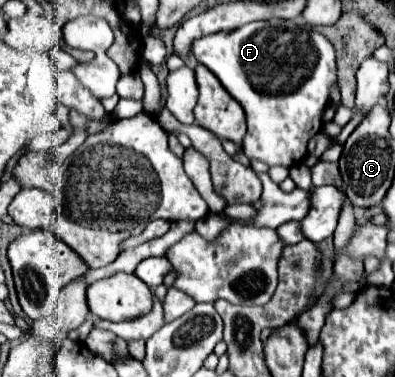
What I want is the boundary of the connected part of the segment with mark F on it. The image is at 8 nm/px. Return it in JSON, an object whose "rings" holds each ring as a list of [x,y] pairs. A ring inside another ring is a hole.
{"rings":[[[268,19],[254,21],[236,31],[220,31],[216,35],[202,37],[194,41],[192,49],[198,63],[206,65],[224,85],[224,89],[242,105],[246,113],[246,137],[242,141],[244,155],[252,161],[264,161],[266,165],[292,167],[308,155],[308,141],[322,131],[322,113],[330,103],[332,87],[338,85],[336,79],[336,49],[320,35],[314,27],[298,21]]]}

